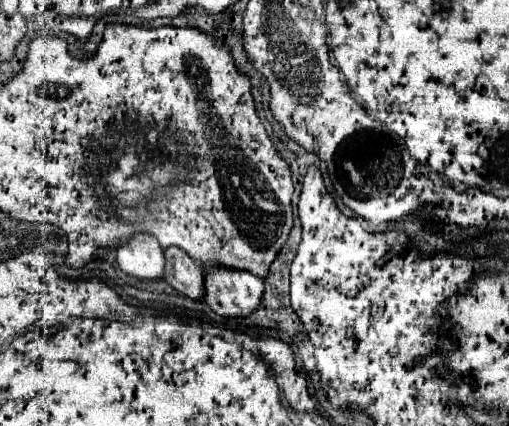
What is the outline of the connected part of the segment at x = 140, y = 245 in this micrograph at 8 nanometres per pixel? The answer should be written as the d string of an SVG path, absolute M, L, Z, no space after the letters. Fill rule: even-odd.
M138 232L128 242L116 248L116 260L122 272L140 280L162 278L164 254L154 234Z

